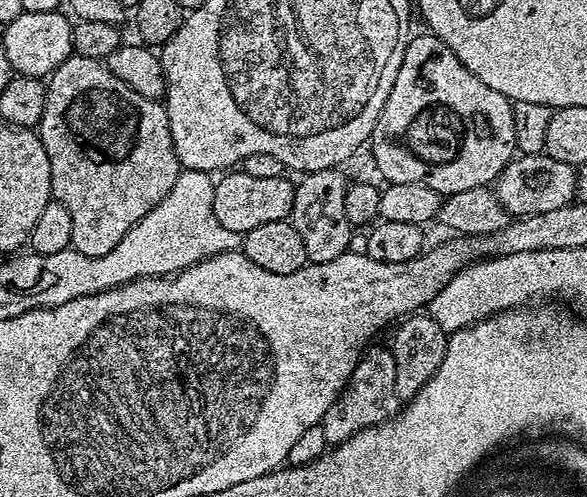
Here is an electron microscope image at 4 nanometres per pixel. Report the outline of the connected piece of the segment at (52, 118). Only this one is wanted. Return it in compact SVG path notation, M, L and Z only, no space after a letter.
M74 55L67 57L65 63L61 63L61 67L54 69L50 77L46 78L45 84L47 98L43 108L43 118L38 123L37 132L43 141L45 155L49 155L51 196L63 204L65 211L69 211L69 219L73 219L71 248L81 251L81 255L93 255L94 257L109 255L109 251L113 251L113 247L117 247L117 243L121 243L121 239L125 239L129 230L137 223L141 223L141 219L145 219L145 215L149 215L149 211L153 211L153 207L157 207L157 203L161 203L161 199L165 199L165 195L169 195L169 191L173 191L173 183L177 183L179 178L181 166L177 159L177 151L173 147L173 135L169 131L166 108L159 101L145 99L145 95L137 95L137 91L133 91L128 85L121 83L121 79L117 79L117 75L110 73L104 62L94 61L88 57Z

